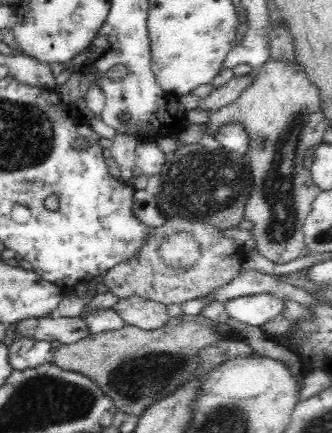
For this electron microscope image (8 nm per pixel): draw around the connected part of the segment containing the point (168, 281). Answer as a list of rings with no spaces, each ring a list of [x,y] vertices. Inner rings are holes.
[[[167,217],[165,225],[161,228],[151,228],[144,240],[140,251],[131,260],[123,261],[107,271],[101,278],[101,284],[112,292],[117,300],[137,296],[142,300],[159,302],[165,306],[171,304],[181,305],[213,294],[216,288],[229,284],[239,273],[239,264],[243,262],[242,247],[237,247],[233,240],[222,236],[219,229],[203,222],[188,222],[179,217]],[[185,232],[193,237],[199,245],[199,258],[189,268],[171,268],[158,255],[158,248],[169,235]]]

